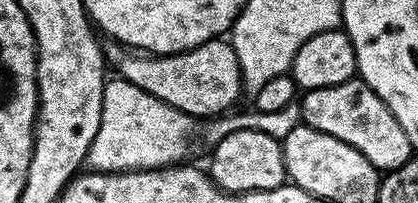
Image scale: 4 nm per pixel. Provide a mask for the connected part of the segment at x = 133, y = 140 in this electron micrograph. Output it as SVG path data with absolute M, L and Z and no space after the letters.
M111 77L104 88L104 104L100 132L92 140L85 165L91 171L104 174L122 174L128 170L156 170L183 161L186 154L186 125L191 125L189 114L180 112L156 100L144 88L136 88L128 80Z

